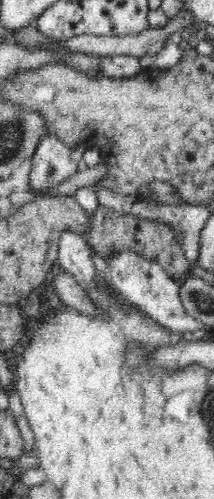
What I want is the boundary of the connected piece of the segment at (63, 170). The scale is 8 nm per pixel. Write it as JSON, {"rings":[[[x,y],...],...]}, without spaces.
{"rings":[[[55,134],[44,136],[36,146],[29,172],[30,188],[36,199],[47,196],[50,188],[60,186],[77,171],[79,165],[72,160],[70,152],[71,148]]]}

